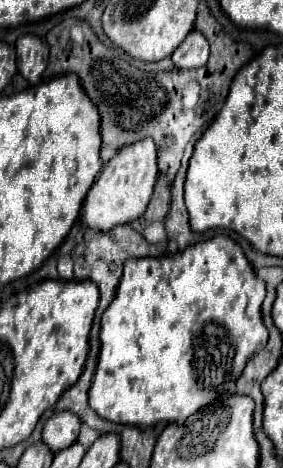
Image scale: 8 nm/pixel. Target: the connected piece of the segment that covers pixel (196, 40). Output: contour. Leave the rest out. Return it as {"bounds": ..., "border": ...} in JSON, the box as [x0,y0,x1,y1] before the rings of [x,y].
{"bounds":[171,30,209,68],"border":[[[191,30],[171,58],[175,68],[201,68],[207,64],[209,58],[209,42],[201,32]]]}

